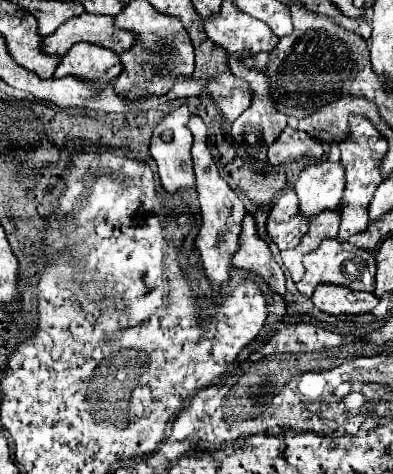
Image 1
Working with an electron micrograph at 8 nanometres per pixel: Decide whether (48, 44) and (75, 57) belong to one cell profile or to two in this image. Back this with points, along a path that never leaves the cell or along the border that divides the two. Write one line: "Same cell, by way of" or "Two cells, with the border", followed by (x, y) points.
Two cells, with the border (61, 57), (64, 57), (74, 44), (80, 42), (98, 44), (98, 46), (109, 48), (112, 52), (117, 52), (120, 55)

